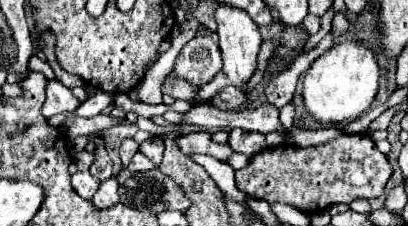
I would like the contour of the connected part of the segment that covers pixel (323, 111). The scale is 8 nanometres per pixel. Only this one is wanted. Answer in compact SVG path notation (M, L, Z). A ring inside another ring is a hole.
M344 41L332 45L326 53L322 53L304 75L304 107L306 113L318 123L348 123L358 119L368 111L370 103L378 93L378 63L376 55L362 43Z

